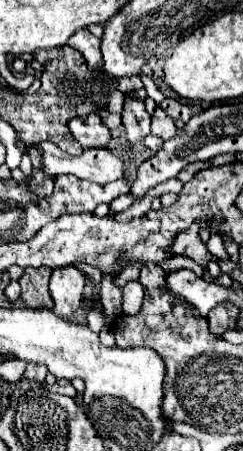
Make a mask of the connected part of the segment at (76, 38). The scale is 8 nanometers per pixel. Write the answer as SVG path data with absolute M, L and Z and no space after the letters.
M80 30L76 32L68 44L76 50L82 52L82 56L86 58L86 64L88 68L92 70L102 70L102 64L104 64L104 58L100 56L100 38L96 38L92 32L88 30Z

